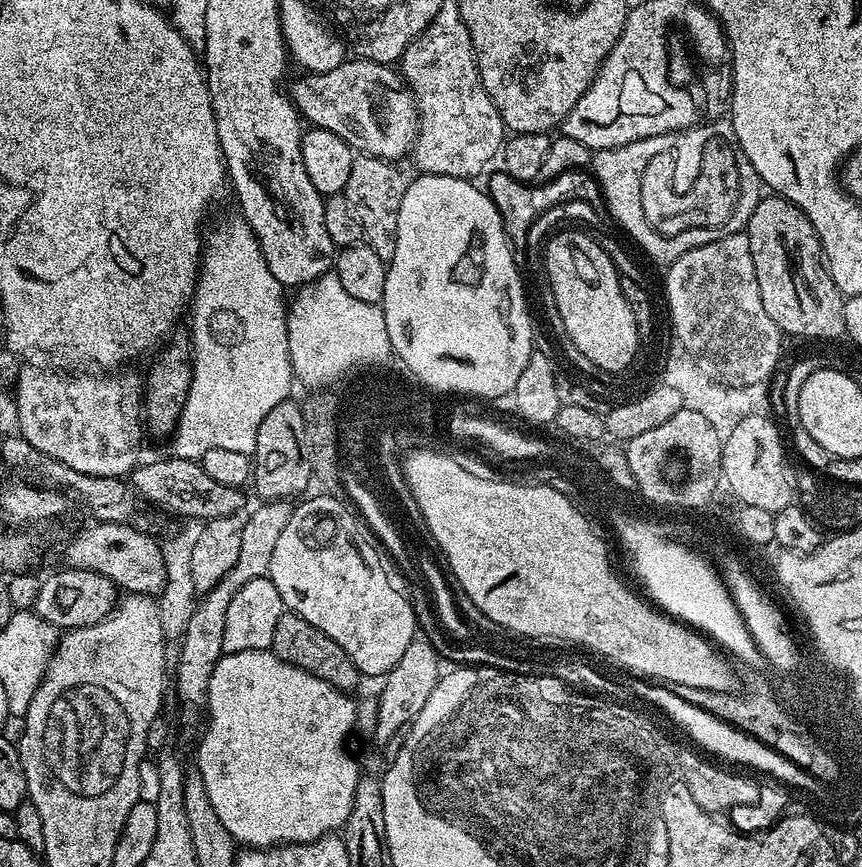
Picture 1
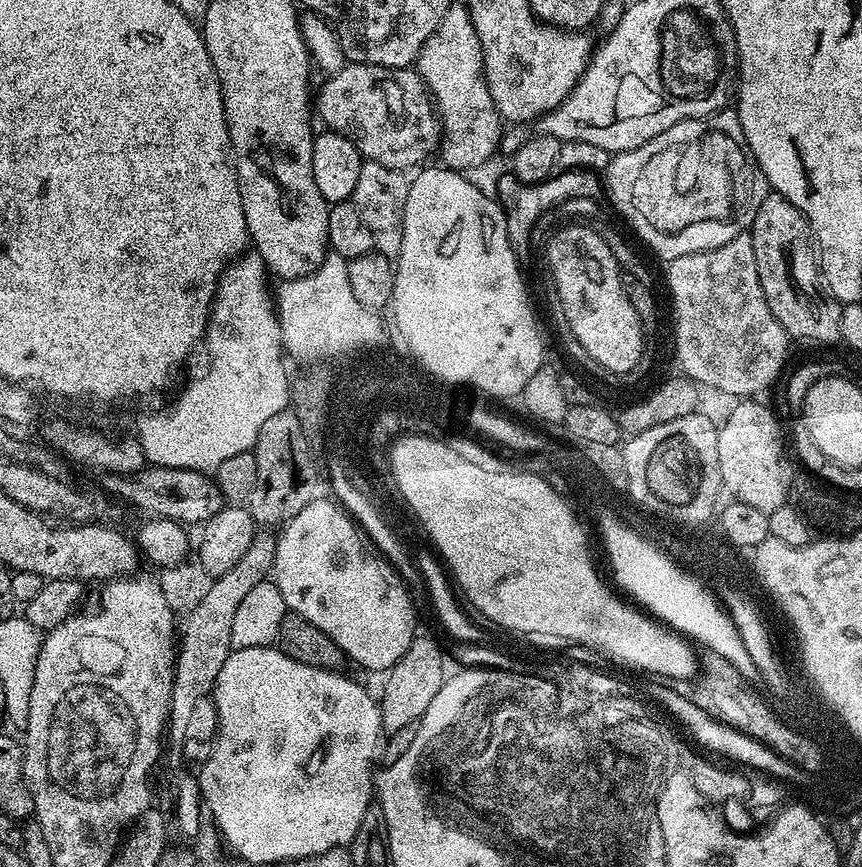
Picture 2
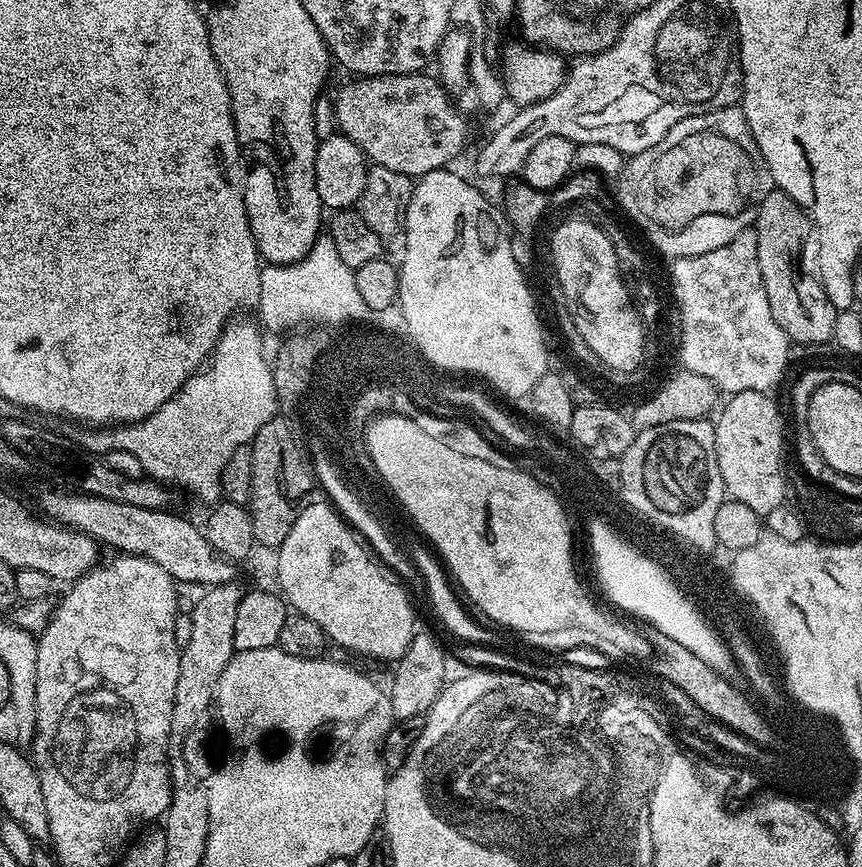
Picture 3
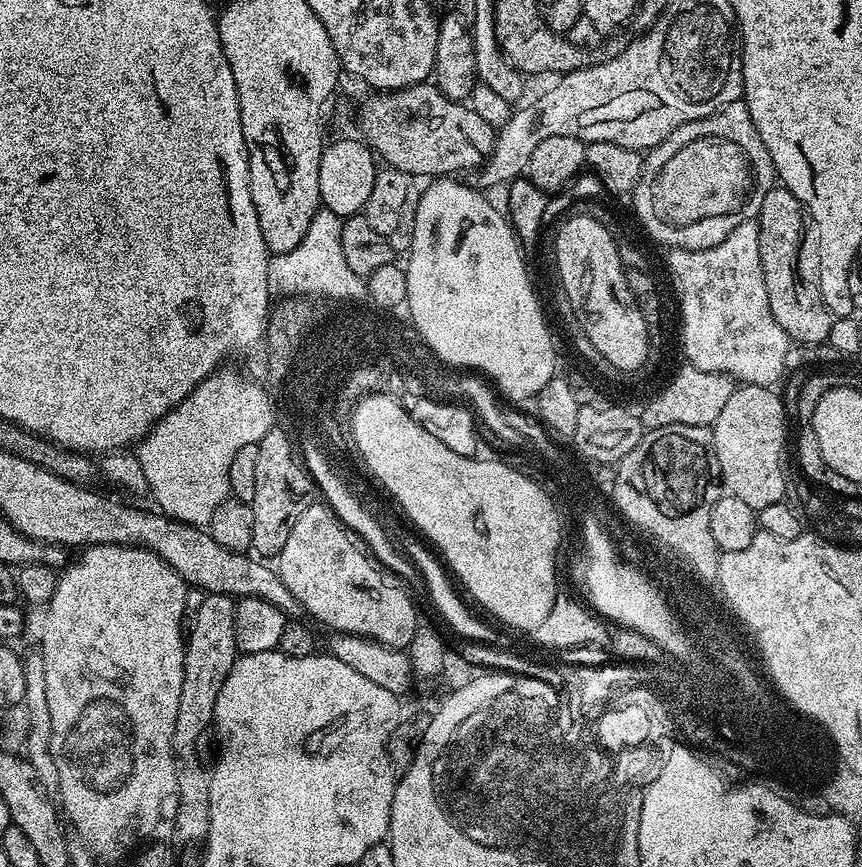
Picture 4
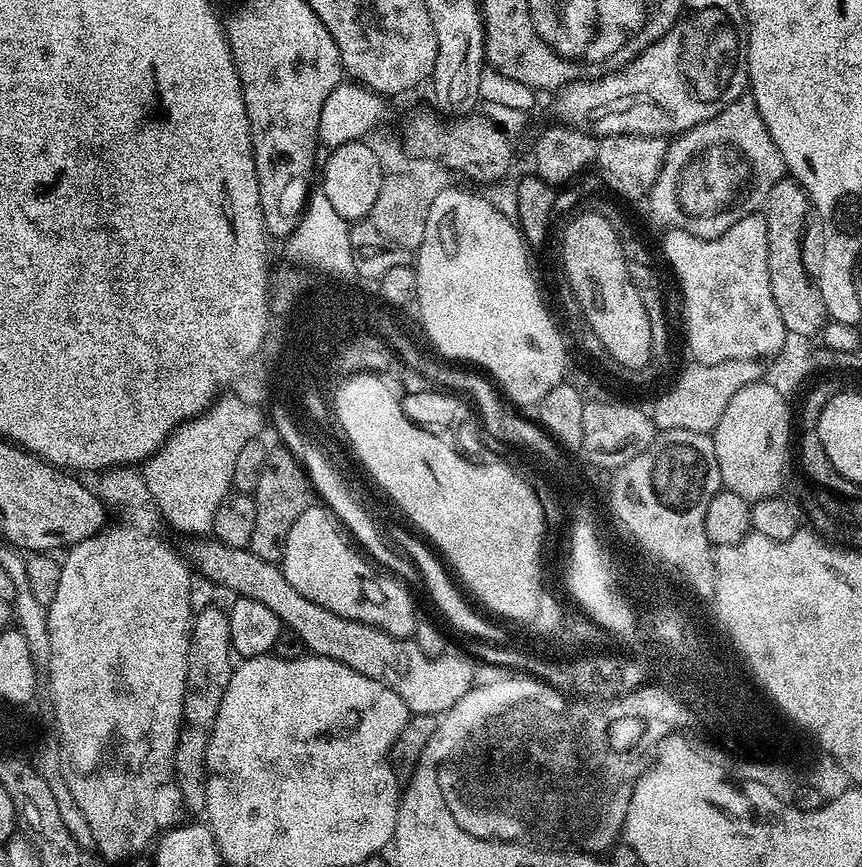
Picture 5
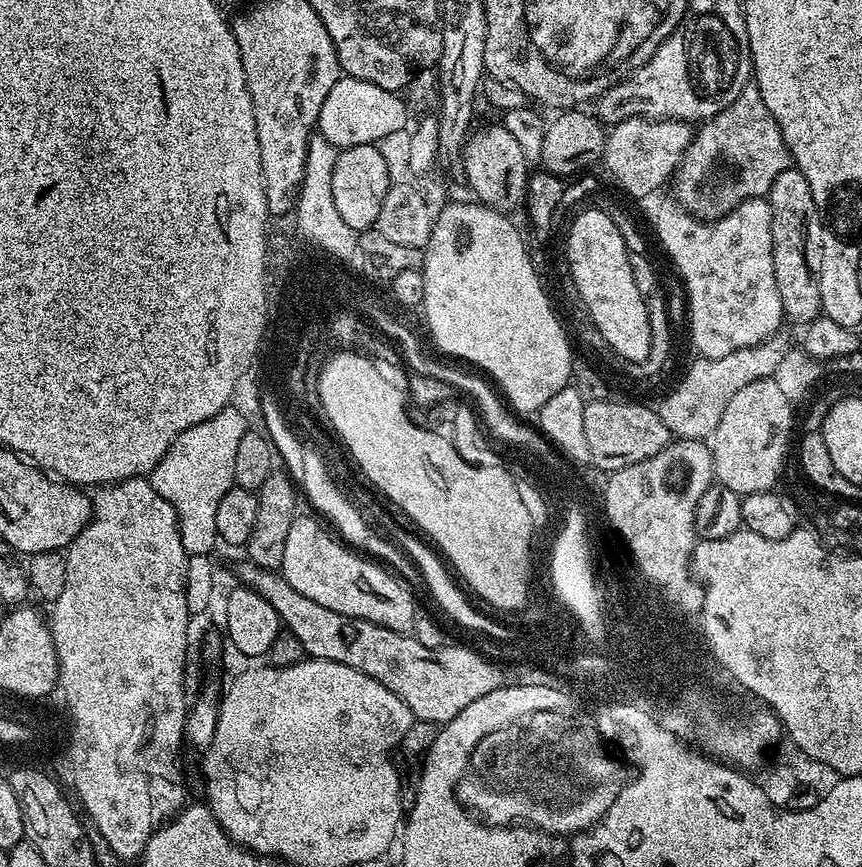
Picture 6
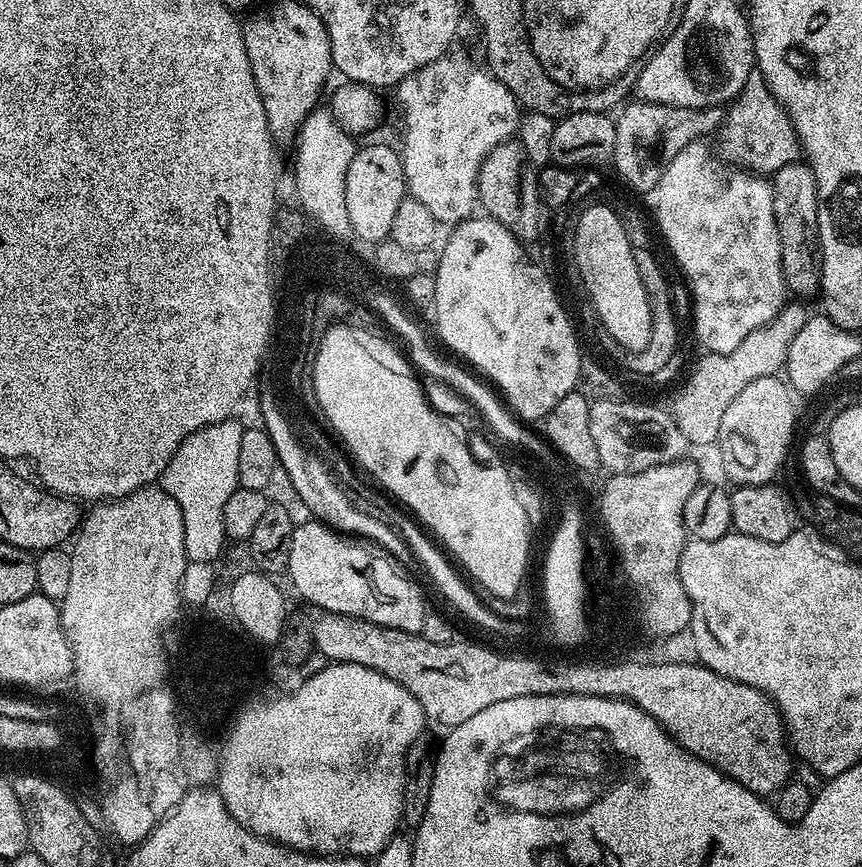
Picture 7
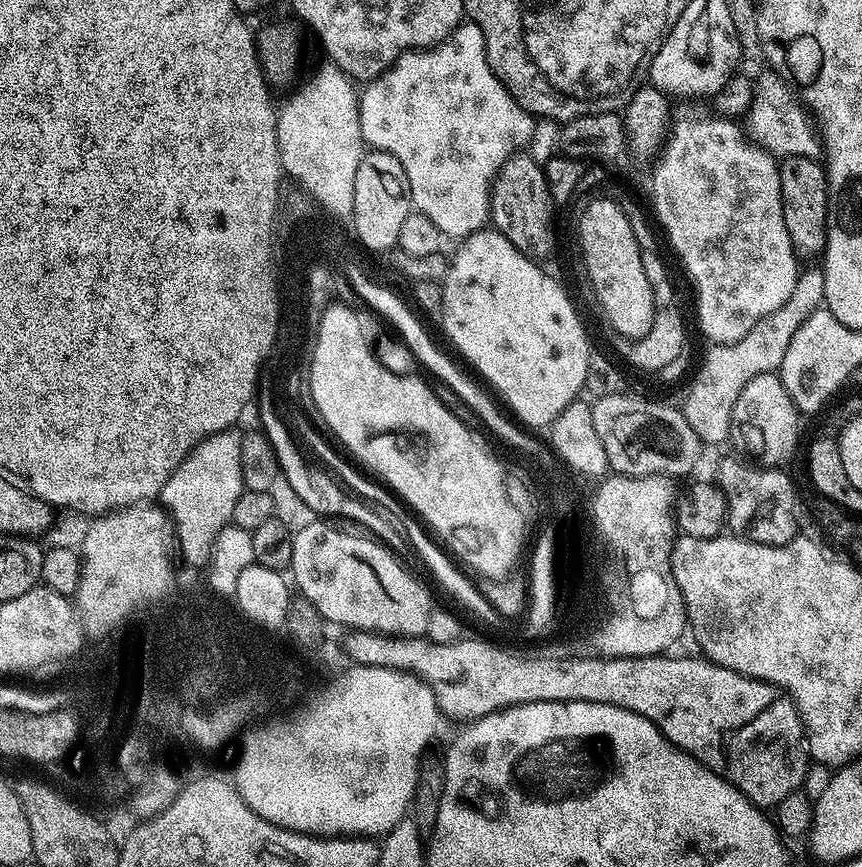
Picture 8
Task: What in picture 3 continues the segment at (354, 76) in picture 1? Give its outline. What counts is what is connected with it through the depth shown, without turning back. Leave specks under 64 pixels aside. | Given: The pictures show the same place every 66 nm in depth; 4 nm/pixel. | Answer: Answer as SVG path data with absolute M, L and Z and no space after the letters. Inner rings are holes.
M423 72L349 79L352 81L336 96L339 135L350 138L350 142L361 148L372 164L386 166L386 170L398 170L398 174L419 178L427 172L448 168L468 140L468 124L463 114L450 102L447 89L433 75L428 75Z

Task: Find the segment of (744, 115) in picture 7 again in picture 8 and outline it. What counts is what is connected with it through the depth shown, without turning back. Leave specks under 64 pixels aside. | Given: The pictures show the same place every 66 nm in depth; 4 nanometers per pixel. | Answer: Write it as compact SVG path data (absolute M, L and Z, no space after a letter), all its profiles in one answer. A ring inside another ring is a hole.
M764 70L759 77L755 77L752 86L752 101L748 106L746 113L746 136L757 147L771 153L777 158L786 156L811 156L815 157L818 152L818 136L814 131L813 121L803 104L800 103L795 91L784 81L781 76L774 71Z

